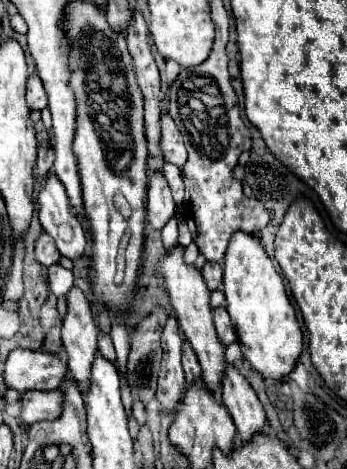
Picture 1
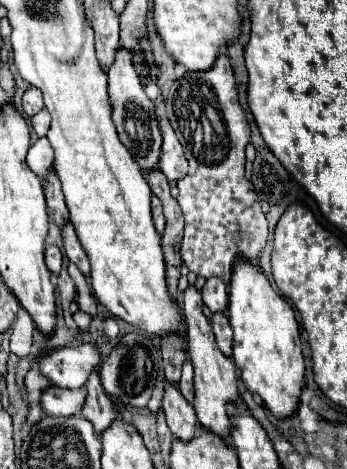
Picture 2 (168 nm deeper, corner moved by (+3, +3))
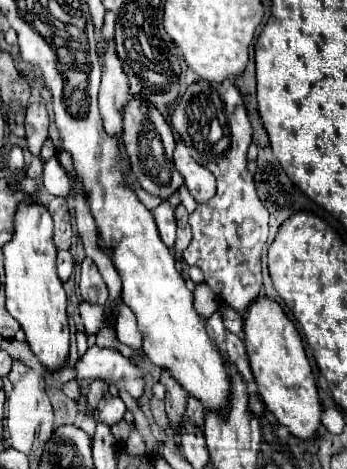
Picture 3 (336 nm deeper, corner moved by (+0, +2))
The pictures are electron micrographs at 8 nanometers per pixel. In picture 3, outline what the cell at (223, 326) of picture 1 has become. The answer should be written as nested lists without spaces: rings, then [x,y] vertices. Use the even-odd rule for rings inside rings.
[[[227,331],[225,353],[227,353],[227,359],[229,359],[229,361],[235,365],[235,369],[241,373],[241,377],[245,379],[245,383],[253,389],[253,375],[251,375],[251,369],[249,369],[249,361],[247,361],[243,337],[239,337],[239,335]]]

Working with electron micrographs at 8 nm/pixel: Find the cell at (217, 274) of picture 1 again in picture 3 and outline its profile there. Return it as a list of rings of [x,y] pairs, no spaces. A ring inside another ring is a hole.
[[[219,305],[219,313],[221,313],[221,317],[223,317],[223,323],[225,323],[225,327],[227,329],[231,329],[233,333],[237,333],[237,335],[243,335],[241,331],[243,331],[243,317],[239,315],[239,313],[235,313],[235,309],[233,307],[229,307],[229,305]]]

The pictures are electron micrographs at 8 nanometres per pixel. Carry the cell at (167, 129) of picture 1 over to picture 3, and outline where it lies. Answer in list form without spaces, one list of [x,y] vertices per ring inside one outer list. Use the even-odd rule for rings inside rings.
[[[181,141],[175,147],[173,161],[197,203],[203,203],[215,195],[215,177],[207,173],[207,169],[203,169],[197,161],[193,161],[193,157],[187,153],[187,147]]]

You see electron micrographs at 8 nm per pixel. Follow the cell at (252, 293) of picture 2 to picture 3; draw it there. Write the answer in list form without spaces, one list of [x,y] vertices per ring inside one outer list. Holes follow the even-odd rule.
[[[261,295],[247,307],[243,315],[243,335],[249,365],[265,407],[275,415],[279,425],[289,429],[291,435],[301,439],[313,437],[321,425],[321,403],[317,397],[315,377],[305,355],[303,339],[295,323],[285,315],[277,301]]]

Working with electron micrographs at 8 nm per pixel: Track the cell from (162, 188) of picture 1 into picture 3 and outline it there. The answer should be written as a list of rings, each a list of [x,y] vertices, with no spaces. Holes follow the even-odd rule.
[[[163,201],[159,207],[153,209],[153,215],[155,215],[157,229],[159,229],[159,235],[161,235],[163,243],[173,249],[173,243],[175,243],[175,215],[173,215],[173,207],[167,201]]]

